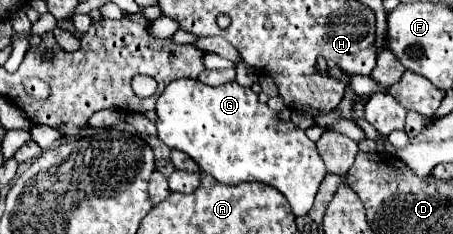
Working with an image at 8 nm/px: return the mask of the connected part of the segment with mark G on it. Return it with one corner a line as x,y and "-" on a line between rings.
179,79
165,87
165,91
157,99
155,111
157,111
155,125
159,139
167,147
187,153
205,173
209,173
217,181
229,185
245,181
267,183
285,195
297,217
307,215
309,209
313,207
315,193
327,173
315,143
305,135
303,129
299,129
291,121
279,123
277,113
271,111
267,105
261,105
251,89
241,87
235,81
211,87
197,79

